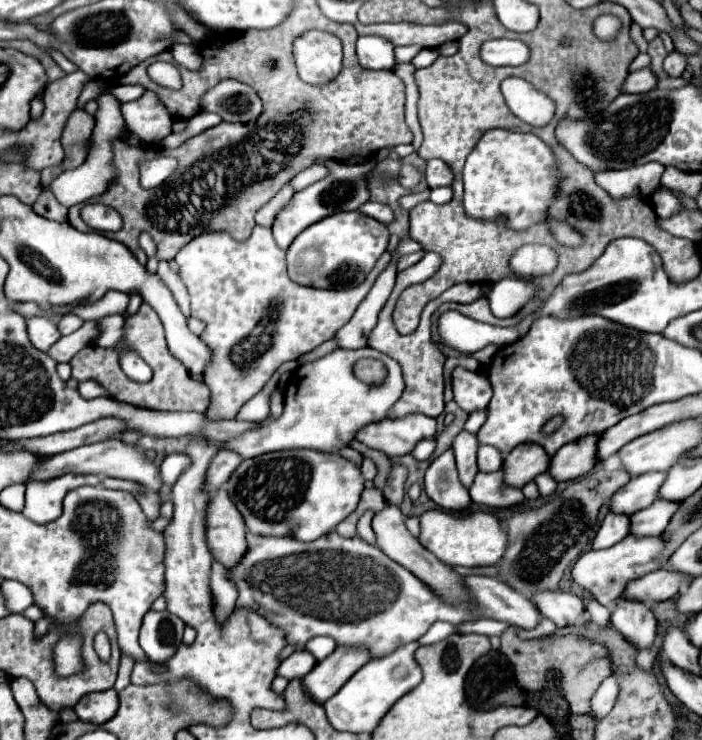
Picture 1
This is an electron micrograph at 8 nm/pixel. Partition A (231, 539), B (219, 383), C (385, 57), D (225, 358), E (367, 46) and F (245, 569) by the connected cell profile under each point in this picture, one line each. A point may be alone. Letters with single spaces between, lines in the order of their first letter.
A
B D
C E
F

